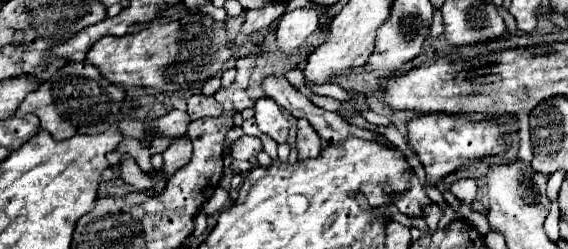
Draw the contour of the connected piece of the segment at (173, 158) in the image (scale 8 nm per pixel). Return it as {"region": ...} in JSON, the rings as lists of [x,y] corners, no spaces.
{"region":[[[181,136],[181,138],[173,140],[173,142],[169,144],[169,148],[163,152],[165,164],[163,164],[163,170],[159,172],[159,176],[161,176],[161,178],[171,176],[171,174],[175,172],[175,168],[179,168],[179,166],[183,168],[183,166],[187,164],[189,156],[191,156],[191,140],[189,140],[187,136]]]}

